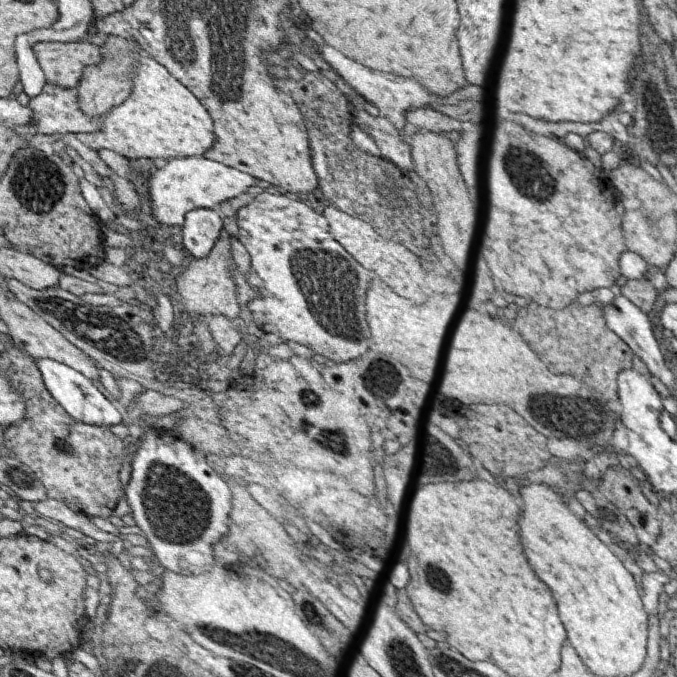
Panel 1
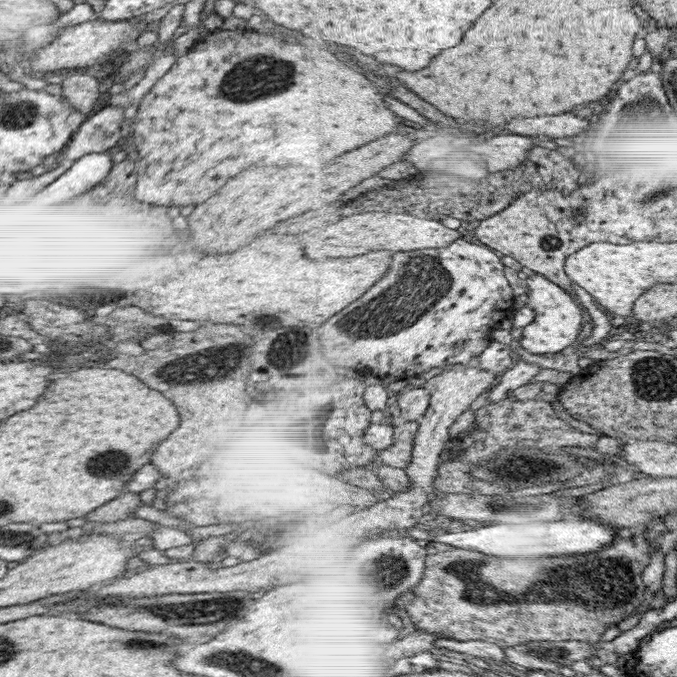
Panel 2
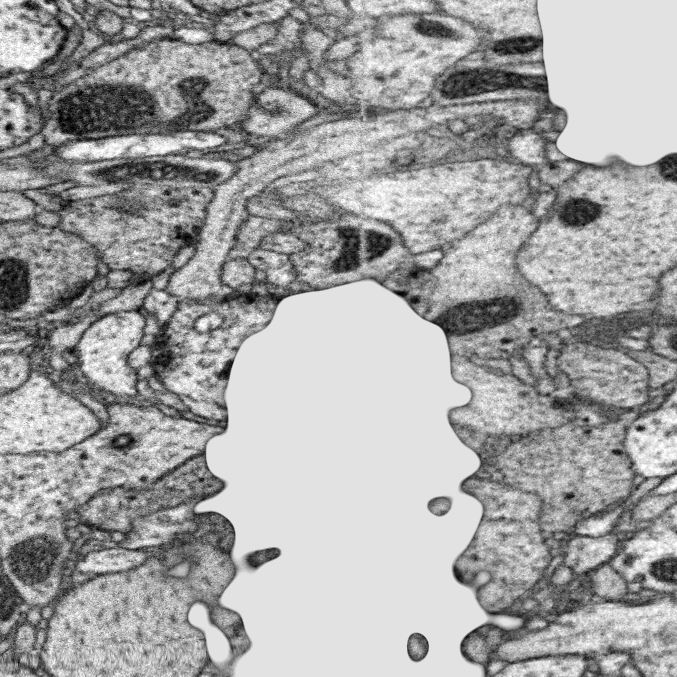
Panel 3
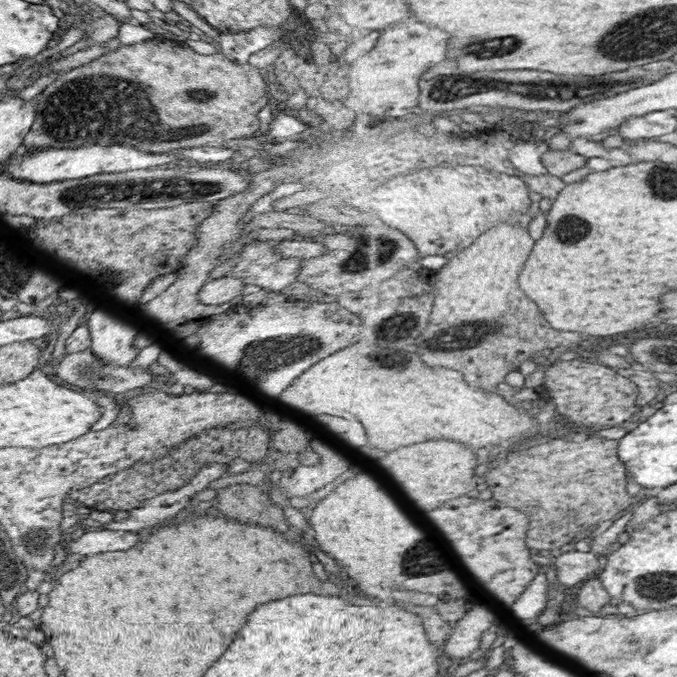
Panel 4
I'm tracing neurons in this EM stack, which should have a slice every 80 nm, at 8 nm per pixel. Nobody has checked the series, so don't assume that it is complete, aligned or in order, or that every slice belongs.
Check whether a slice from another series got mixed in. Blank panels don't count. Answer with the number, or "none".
none

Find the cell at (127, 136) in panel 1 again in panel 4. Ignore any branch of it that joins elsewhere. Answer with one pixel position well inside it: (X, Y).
(32, 414)

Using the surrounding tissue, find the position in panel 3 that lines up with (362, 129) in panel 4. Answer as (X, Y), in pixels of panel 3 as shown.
(363, 120)

